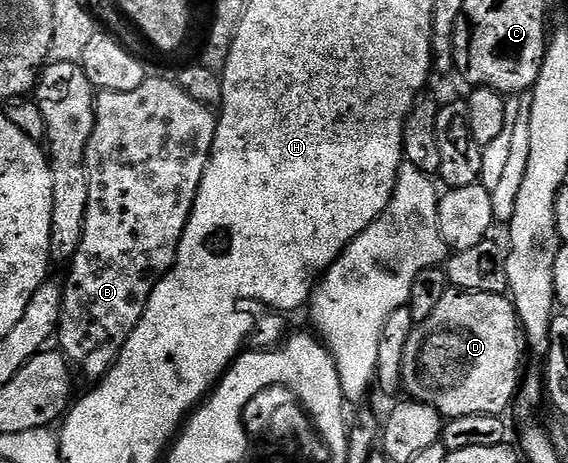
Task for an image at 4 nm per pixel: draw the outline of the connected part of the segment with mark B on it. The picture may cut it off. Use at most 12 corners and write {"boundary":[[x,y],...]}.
{"boundary":[[104,90],[57,346],[110,372],[175,263],[216,115]]}

